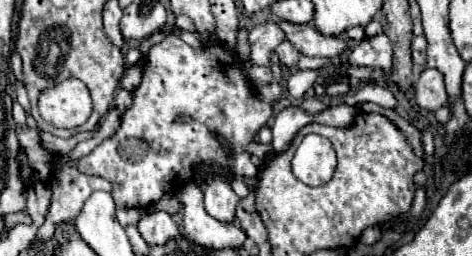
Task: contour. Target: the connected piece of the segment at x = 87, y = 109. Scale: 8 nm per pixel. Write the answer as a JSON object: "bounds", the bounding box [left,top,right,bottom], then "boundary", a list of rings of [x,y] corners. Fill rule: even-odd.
{"bounds":[39,80,91,128],"boundary":[[[65,80],[59,88],[49,88],[39,97],[43,101],[43,118],[61,128],[77,128],[91,116],[91,96],[81,80]]]}

